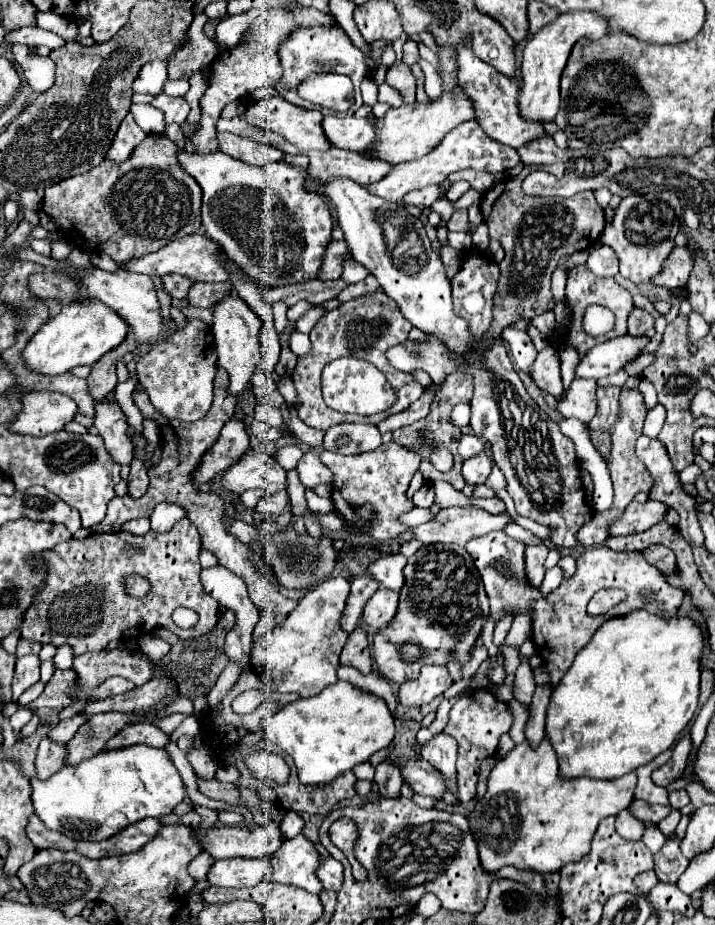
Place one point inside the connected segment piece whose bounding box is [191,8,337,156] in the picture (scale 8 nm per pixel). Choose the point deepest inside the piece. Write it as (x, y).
(236, 73)

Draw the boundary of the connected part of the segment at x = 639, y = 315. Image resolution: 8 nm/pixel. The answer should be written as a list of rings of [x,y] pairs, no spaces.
[[[633,308],[633,312],[629,314],[629,334],[647,334],[651,328],[653,328],[653,316],[649,316],[645,310],[639,310],[639,308]]]

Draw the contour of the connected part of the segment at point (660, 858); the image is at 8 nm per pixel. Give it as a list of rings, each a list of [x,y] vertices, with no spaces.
[[[667,840],[663,848],[657,854],[653,854],[653,862],[657,878],[669,884],[675,884],[689,864],[689,860],[679,850],[679,840]]]

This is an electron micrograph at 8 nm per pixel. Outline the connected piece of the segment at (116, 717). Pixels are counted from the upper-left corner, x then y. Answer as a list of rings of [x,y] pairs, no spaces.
[[[107,712],[91,716],[77,734],[67,742],[67,766],[77,766],[85,758],[93,758],[99,754],[105,746],[105,742],[117,734],[123,726],[127,726],[137,714],[119,714],[119,712]]]

